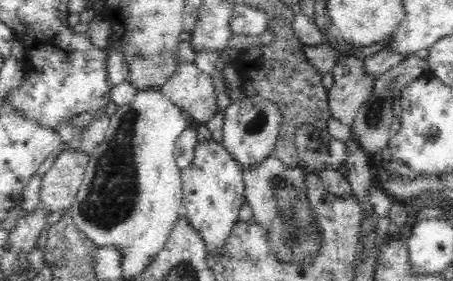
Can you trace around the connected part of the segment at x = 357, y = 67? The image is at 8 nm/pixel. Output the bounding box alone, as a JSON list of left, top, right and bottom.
[328,54,376,125]

